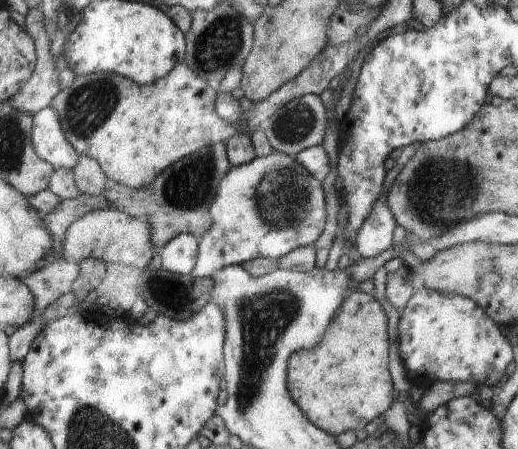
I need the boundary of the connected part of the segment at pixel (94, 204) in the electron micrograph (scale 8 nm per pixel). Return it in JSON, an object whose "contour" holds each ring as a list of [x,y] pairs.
{"contour":[[[81,193],[75,199],[64,199],[58,203],[58,206],[42,216],[45,221],[45,226],[48,227],[50,234],[52,234],[52,249],[49,250],[48,256],[40,262],[37,266],[48,266],[54,261],[62,258],[64,249],[65,234],[68,232],[68,228],[73,224],[77,218],[88,214],[90,211],[105,209],[112,207],[109,201],[107,201],[103,195],[90,196],[86,193]]]}

